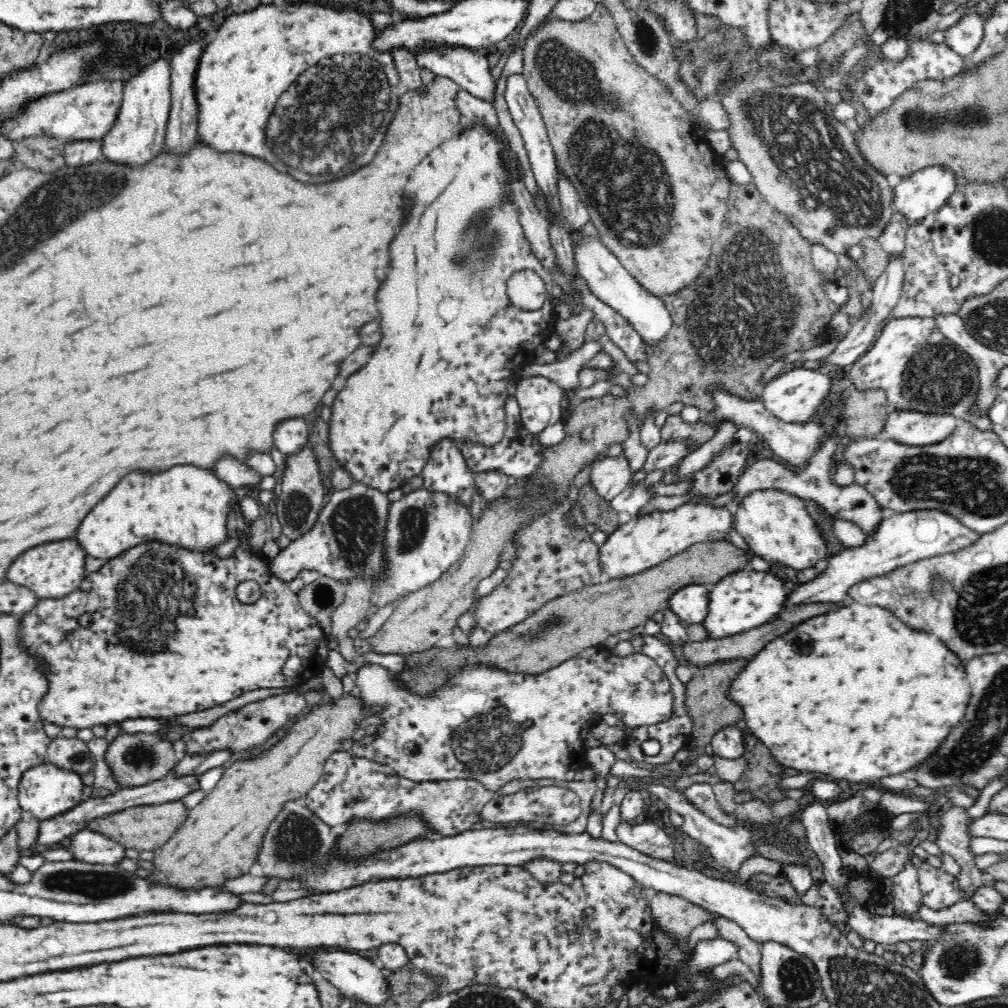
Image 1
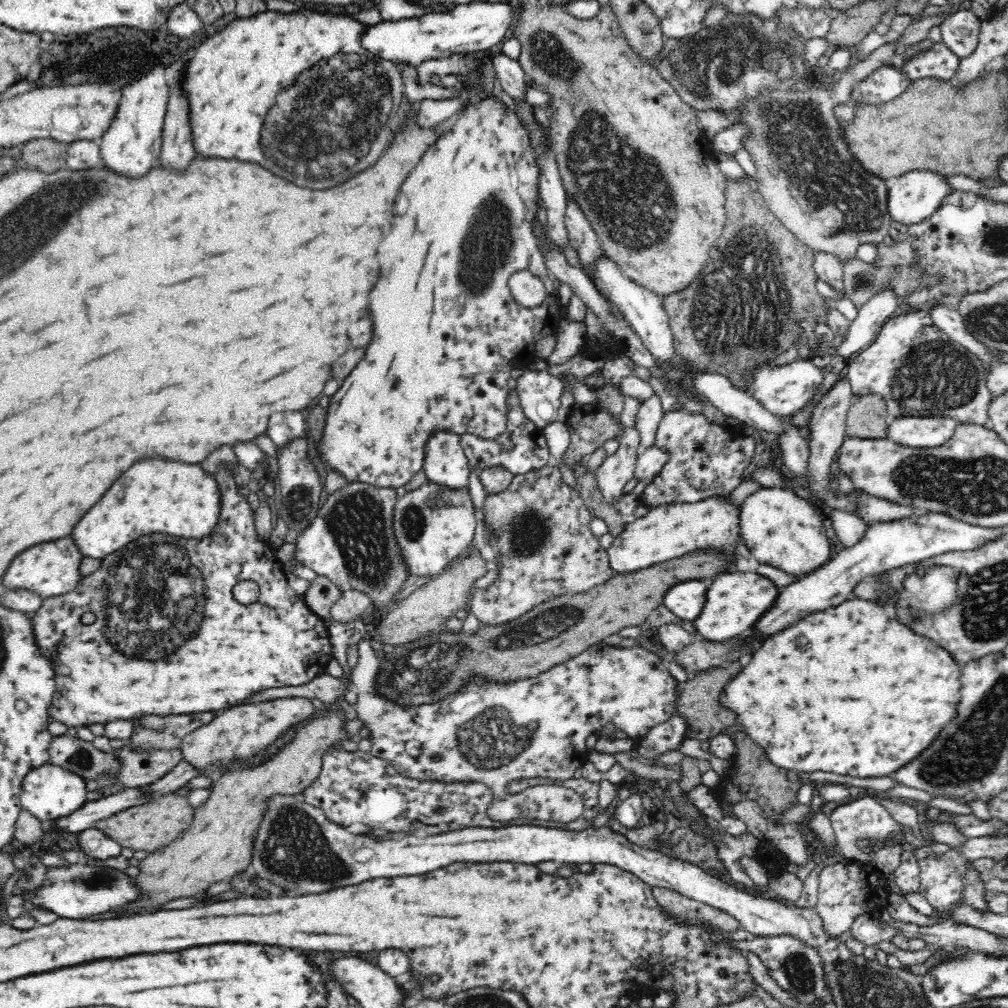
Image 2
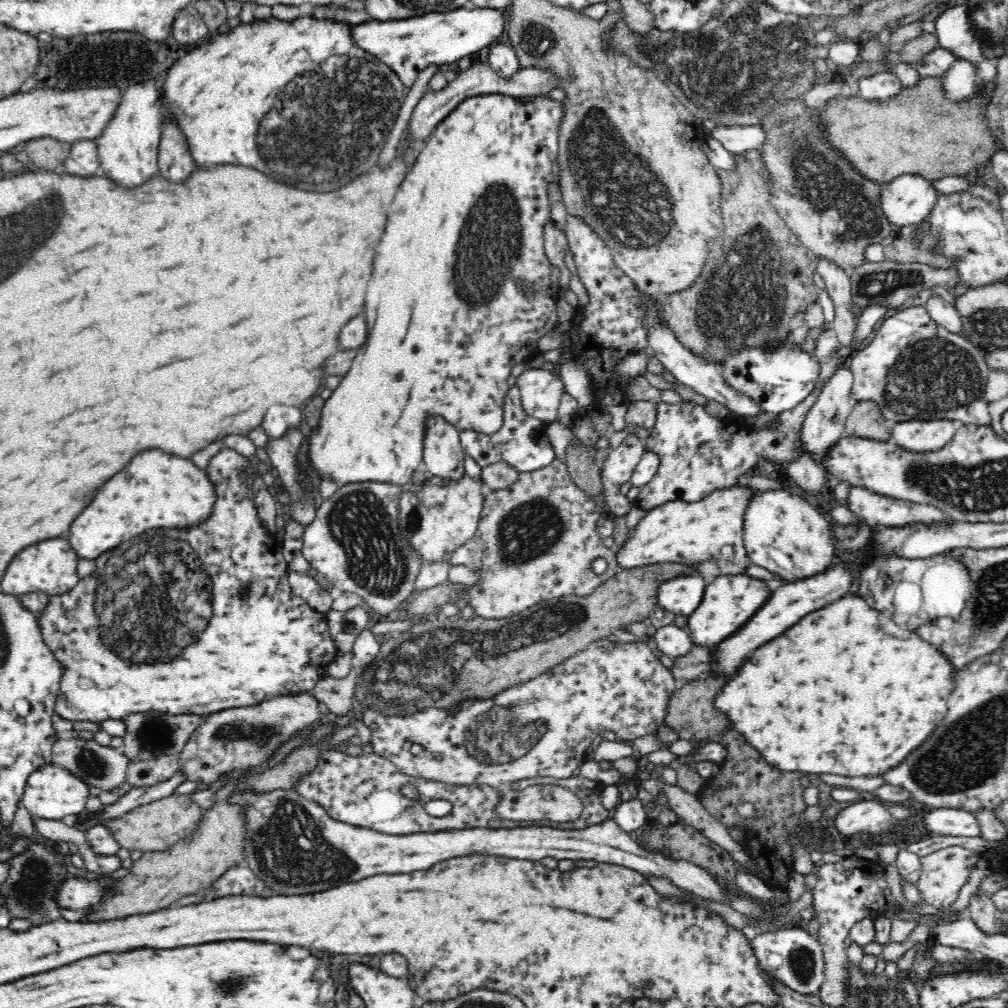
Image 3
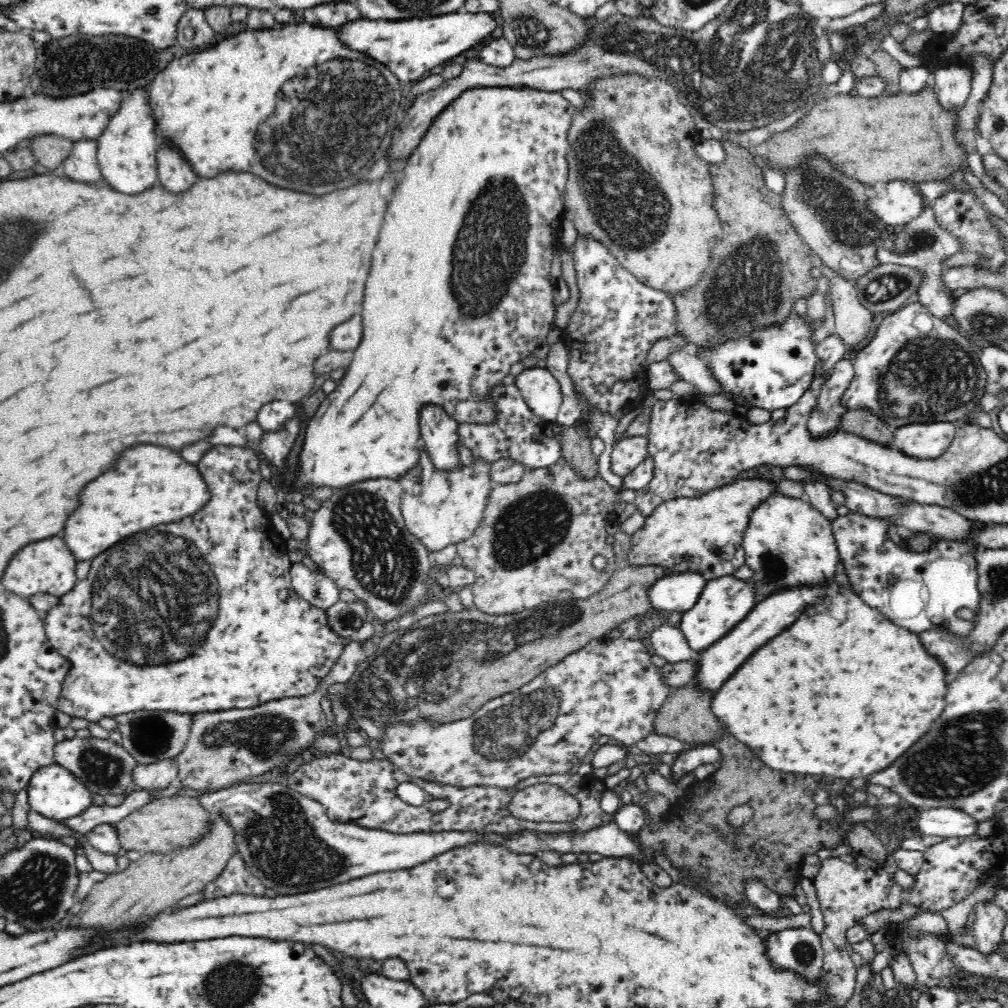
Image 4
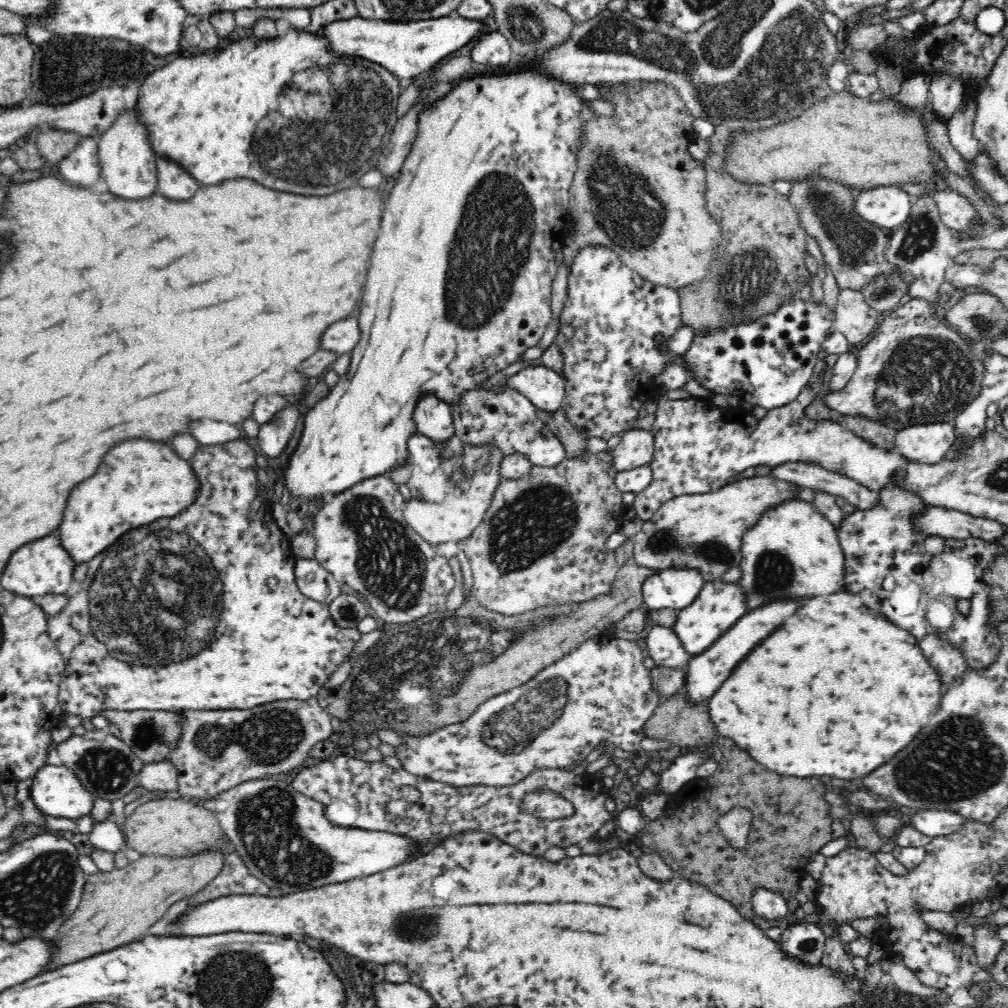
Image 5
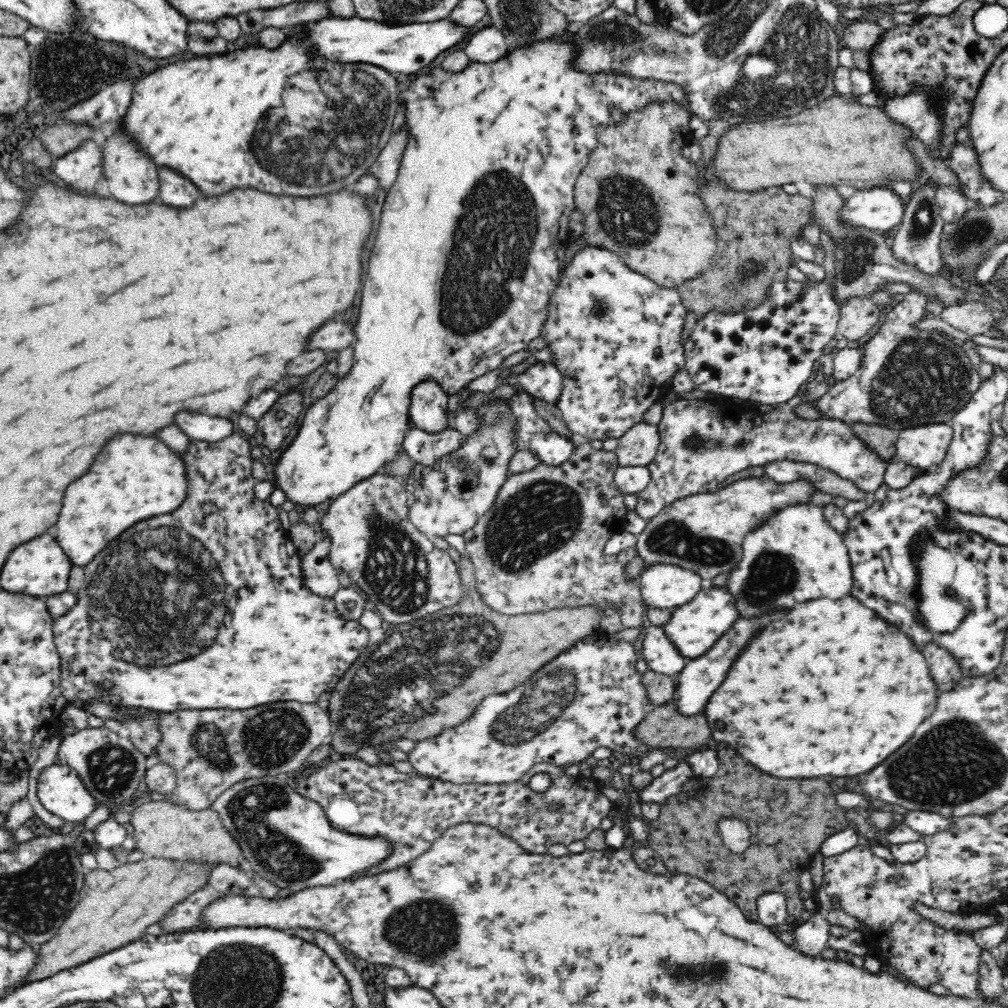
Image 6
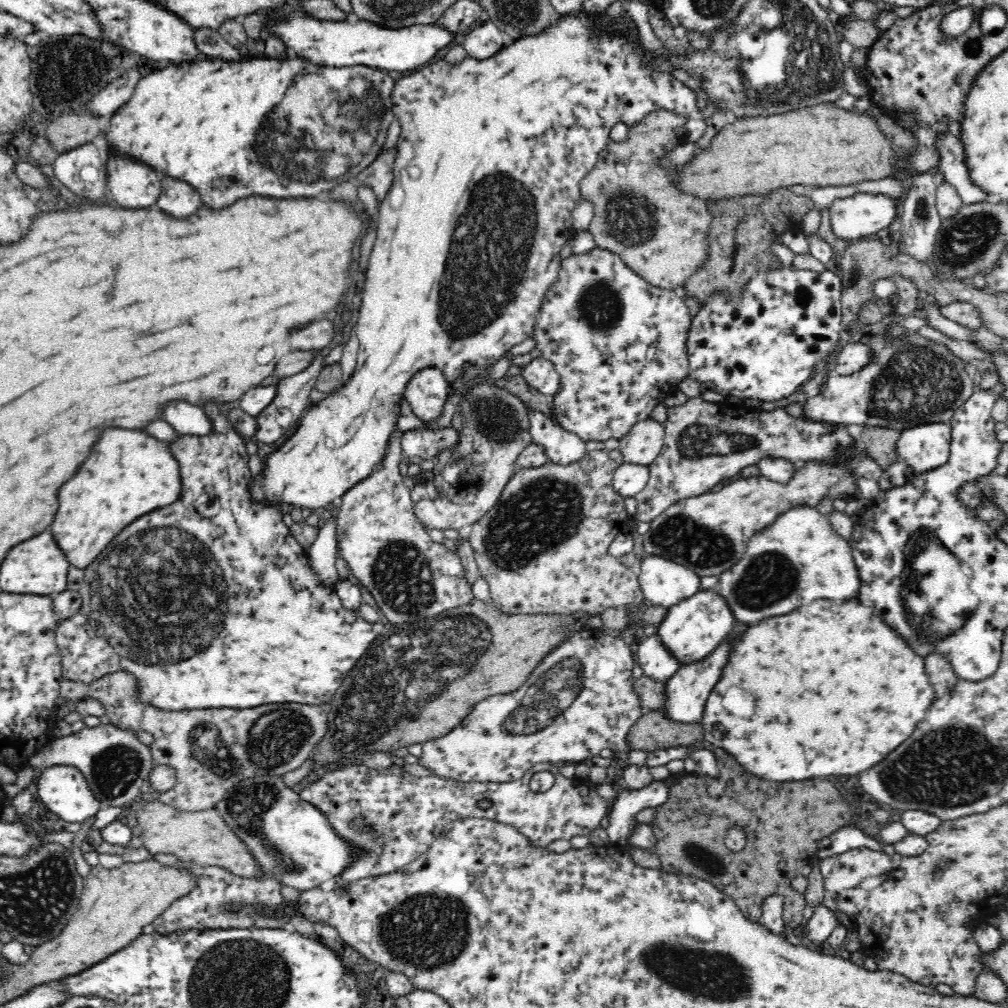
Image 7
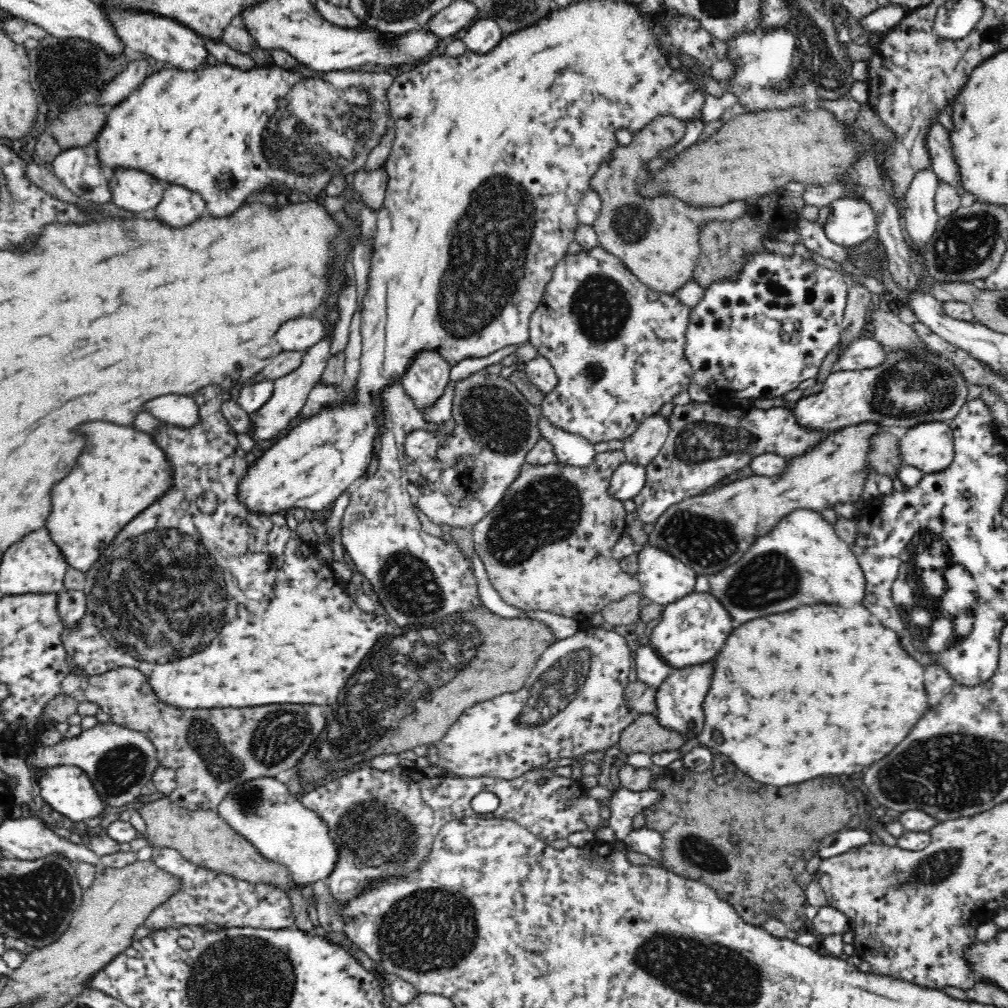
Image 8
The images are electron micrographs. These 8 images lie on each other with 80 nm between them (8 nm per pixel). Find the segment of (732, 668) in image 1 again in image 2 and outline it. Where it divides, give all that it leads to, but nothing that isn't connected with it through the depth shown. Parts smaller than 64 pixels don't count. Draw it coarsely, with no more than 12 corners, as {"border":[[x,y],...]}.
{"border":[[735,661],[690,675],[678,713],[688,738],[707,745],[738,720],[720,695]]}

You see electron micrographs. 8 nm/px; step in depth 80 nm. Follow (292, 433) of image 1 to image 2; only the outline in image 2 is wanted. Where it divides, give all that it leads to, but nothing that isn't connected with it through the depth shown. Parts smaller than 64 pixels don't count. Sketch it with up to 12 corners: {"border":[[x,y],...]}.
{"border":[[278,412],[267,432],[278,448],[305,440],[304,416]]}

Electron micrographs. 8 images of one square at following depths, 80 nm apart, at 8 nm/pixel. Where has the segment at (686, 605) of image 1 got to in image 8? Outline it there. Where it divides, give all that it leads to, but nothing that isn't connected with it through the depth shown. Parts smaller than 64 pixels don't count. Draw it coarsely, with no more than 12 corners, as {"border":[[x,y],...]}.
{"border":[[650,545],[641,591],[665,607],[695,591],[697,572]]}

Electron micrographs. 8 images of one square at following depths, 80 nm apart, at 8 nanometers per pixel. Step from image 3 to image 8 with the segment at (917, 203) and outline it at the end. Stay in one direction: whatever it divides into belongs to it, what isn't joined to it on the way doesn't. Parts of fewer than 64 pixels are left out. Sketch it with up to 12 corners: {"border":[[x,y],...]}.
{"border":[[862,197],[830,204],[827,238],[852,246],[876,237],[880,217]]}

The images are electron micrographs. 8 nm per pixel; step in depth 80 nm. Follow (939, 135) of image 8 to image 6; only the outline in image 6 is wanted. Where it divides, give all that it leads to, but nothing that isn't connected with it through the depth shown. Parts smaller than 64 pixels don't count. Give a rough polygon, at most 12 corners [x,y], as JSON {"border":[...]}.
{"border":[[955,143],[947,165],[971,204],[1007,199],[984,179],[973,147]]}

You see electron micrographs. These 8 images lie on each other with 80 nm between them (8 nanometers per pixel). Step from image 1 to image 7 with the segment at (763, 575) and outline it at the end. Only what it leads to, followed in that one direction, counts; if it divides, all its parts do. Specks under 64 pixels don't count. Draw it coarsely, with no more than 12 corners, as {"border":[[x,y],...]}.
{"border":[[717,589],[667,610],[657,634],[684,665],[706,659],[735,616]]}

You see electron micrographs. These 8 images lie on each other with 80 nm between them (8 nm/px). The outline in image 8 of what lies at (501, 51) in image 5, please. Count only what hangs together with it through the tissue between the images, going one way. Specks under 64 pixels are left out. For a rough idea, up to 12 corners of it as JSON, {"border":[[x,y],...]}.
{"border":[[494,19],[472,22],[463,38],[476,54],[490,52],[504,38]]}

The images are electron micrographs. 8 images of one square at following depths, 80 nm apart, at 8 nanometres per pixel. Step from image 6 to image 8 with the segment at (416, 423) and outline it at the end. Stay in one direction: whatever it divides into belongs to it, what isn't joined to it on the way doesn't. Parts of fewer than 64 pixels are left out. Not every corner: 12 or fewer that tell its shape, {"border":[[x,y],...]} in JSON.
{"border":[[422,351],[401,378],[422,414],[444,394],[450,369]]}

